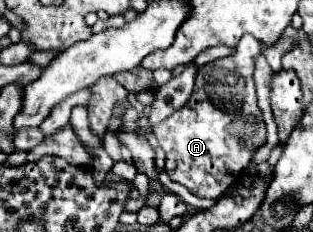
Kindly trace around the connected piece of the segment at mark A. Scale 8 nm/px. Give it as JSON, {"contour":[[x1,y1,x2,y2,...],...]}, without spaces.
{"contour":[[251,34,243,36,231,56,213,60,197,70,189,102,153,128,167,156,165,170,169,178,199,198,221,196,227,190,227,182,239,180,253,152,265,143,265,122,257,106,253,80,255,56,259,54,261,42]]}

